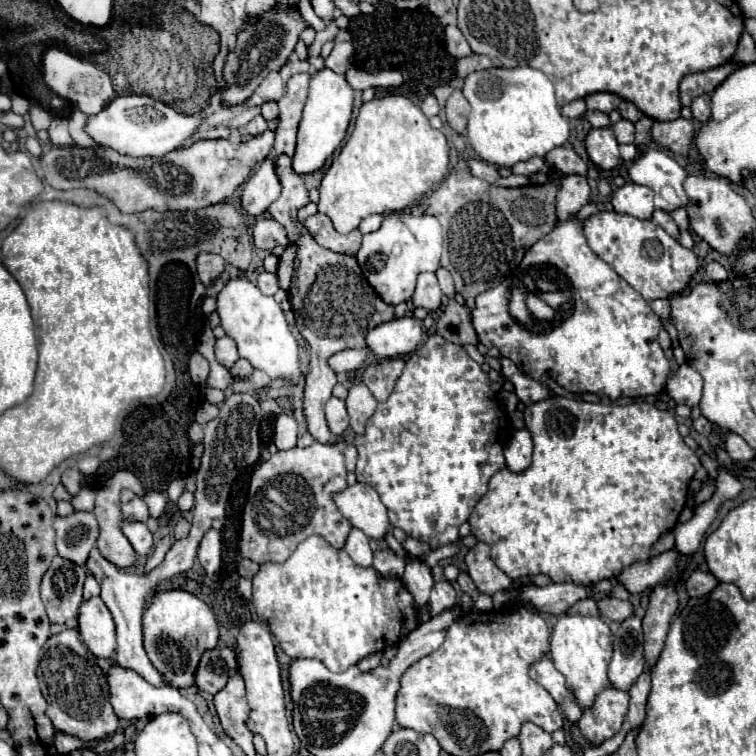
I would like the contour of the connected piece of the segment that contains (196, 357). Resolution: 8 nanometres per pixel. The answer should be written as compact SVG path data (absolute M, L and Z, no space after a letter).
M198 352L192 354L190 362L188 362L188 372L190 372L190 378L194 384L204 386L206 378L208 378L208 362L204 360L204 356L200 356Z

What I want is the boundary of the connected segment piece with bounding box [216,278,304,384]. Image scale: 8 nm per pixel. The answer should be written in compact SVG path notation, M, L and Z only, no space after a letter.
M248 278L228 280L216 296L216 312L220 316L220 326L236 340L240 358L246 358L256 370L266 372L270 378L284 376L292 384L298 384L304 378L298 360L298 342L290 332L280 304L272 296L262 294L254 282Z

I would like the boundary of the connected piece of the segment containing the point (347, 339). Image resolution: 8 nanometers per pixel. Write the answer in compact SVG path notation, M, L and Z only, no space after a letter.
M276 156L276 174L282 184L282 194L268 208L274 220L278 220L290 238L290 244L298 244L298 254L294 260L294 276L290 288L290 302L296 316L296 326L300 334L310 344L310 370L306 374L306 390L304 390L304 414L308 420L308 432L318 442L332 442L334 436L324 418L324 404L332 396L332 388L338 382L334 370L328 366L328 358L340 350L348 348L364 348L364 336L394 318L394 308L382 302L382 298L368 286L362 276L362 270L354 256L336 254L316 244L312 236L308 236L306 228L298 222L298 208L306 206L308 190L302 178L292 170L292 162L288 156Z

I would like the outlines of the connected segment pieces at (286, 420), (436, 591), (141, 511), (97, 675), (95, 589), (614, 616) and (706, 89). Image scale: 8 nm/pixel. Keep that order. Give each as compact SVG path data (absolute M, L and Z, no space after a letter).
M280 414L276 420L276 430L274 430L274 444L280 450L288 450L296 446L296 434L298 434L298 426L296 420L288 414Z
M448 580L436 582L432 588L432 594L430 594L430 614L436 616L444 608L454 606L456 602L458 602L458 594L456 594L456 588L452 586L452 582L448 582Z
M134 498L134 500L126 502L126 504L120 504L120 510L122 510L122 518L124 520L140 520L140 522L146 522L150 518L148 506L140 498Z
M78 628L54 634L42 646L40 686L44 698L48 700L46 714L58 732L78 736L88 744L104 740L116 732L118 716L108 700L108 682L104 680L104 672L96 664L96 658L82 644Z
M92 574L86 576L86 582L84 582L84 600L90 600L94 596L100 594L100 584L96 582L96 578Z
M606 598L598 601L600 614L616 622L622 622L634 614L634 608L628 600Z
M728 62L726 66L718 66L718 68L710 68L704 72L694 72L682 78L680 82L680 102L682 106L688 106L696 96L700 94L710 94L714 92L714 88L732 72L736 70L740 64L732 64Z

